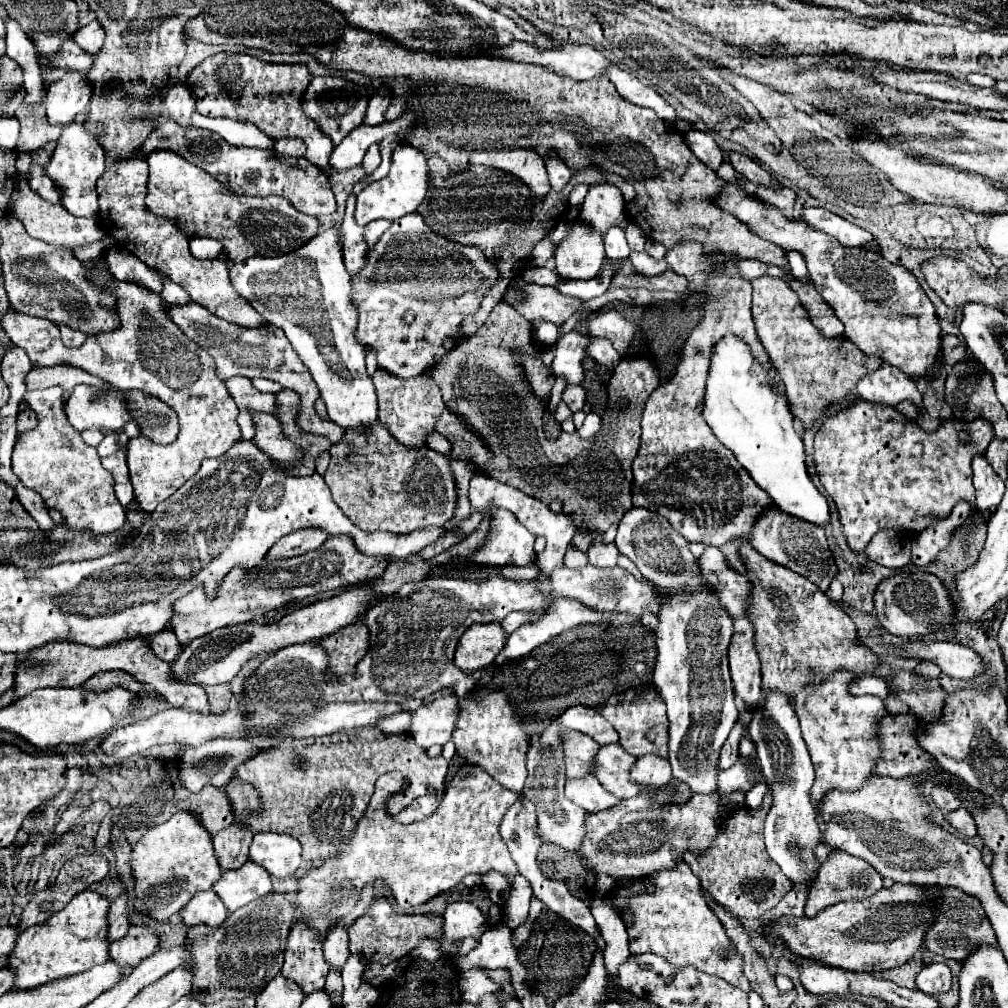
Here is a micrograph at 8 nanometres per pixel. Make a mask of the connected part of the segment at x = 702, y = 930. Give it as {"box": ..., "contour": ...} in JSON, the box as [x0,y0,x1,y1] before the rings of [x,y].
{"box":[622,863,752,993],"contour":[[[680,863],[676,869],[652,873],[650,881],[656,885],[652,895],[630,897],[622,907],[622,919],[630,937],[630,953],[656,953],[676,967],[694,965],[698,971],[722,977],[730,985],[750,993],[752,987],[742,969],[744,959],[734,951],[734,943],[730,943],[724,925],[708,907],[700,879],[692,869]]]}

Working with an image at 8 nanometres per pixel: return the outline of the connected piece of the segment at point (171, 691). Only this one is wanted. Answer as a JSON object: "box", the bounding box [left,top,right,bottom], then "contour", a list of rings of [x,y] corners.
{"box":[16,639,208,713],"contour":[[[130,639],[130,641],[114,643],[110,647],[82,647],[78,643],[46,643],[46,647],[40,647],[38,651],[28,651],[24,659],[26,663],[30,663],[30,659],[38,659],[42,667],[18,667],[16,697],[24,697],[38,687],[78,687],[84,685],[94,673],[120,669],[120,671],[128,671],[138,681],[156,689],[162,697],[166,697],[176,707],[186,707],[200,713],[208,711],[208,699],[204,687],[198,687],[196,683],[178,683],[178,679],[170,679],[168,663],[158,659],[154,651],[144,643],[144,639]]]}

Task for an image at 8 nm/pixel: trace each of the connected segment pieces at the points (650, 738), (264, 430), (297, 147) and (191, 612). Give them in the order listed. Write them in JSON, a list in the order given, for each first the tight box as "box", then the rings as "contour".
[{"box":[596,687,668,757],"contour":[[[644,687],[638,691],[626,691],[620,695],[612,695],[604,705],[596,707],[598,713],[602,713],[614,729],[620,733],[620,745],[630,751],[634,757],[642,757],[646,753],[654,753],[660,757],[668,757],[668,717],[666,717],[666,705],[656,693],[654,687]]]},{"box":[254,413,302,467],"contour":[[[258,413],[254,415],[254,421],[256,421],[254,443],[262,451],[266,451],[274,461],[290,467],[290,463],[298,463],[298,459],[302,459],[302,451],[298,451],[298,447],[294,447],[294,443],[290,443],[290,439],[282,435],[282,423],[278,423],[276,415]]]},{"box":[274,137,306,157],"contour":[[[294,137],[278,139],[274,149],[278,153],[286,153],[286,155],[294,155],[294,157],[304,157],[304,153],[306,153],[306,145],[302,145],[302,139],[294,139]]]},{"box":[170,535,390,643],"contour":[[[332,535],[320,549],[308,551],[302,557],[266,561],[266,565],[254,567],[254,571],[242,571],[242,567],[236,567],[226,575],[226,579],[222,579],[222,587],[218,587],[218,595],[214,599],[210,599],[202,587],[196,587],[190,595],[184,595],[174,605],[174,619],[170,621],[170,627],[180,643],[190,643],[192,639],[208,635],[214,629],[234,623],[248,623],[286,601],[306,599],[324,591],[366,583],[374,577],[380,577],[388,563],[390,559],[362,555],[362,551],[354,547],[354,539]]]}]

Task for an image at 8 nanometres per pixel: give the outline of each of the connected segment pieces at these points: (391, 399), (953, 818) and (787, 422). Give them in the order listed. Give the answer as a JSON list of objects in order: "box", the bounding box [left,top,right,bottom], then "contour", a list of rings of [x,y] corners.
[{"box":[372,371,444,445],"contour":[[[376,371],[372,375],[378,393],[378,419],[390,429],[390,433],[404,445],[424,445],[426,433],[434,429],[436,419],[444,411],[444,401],[434,379],[419,375],[409,379],[398,379],[388,371]]]},{"box":[946,807,976,837],"contour":[[[964,807],[948,813],[948,815],[946,815],[946,821],[948,821],[958,833],[962,833],[964,837],[974,837],[974,835],[976,835],[974,819],[970,817],[970,813],[968,813]]]},{"box":[704,335,830,529],"contour":[[[726,335],[712,351],[704,419],[720,443],[734,453],[738,463],[772,497],[780,511],[822,529],[830,525],[828,501],[806,471],[804,445],[794,431],[794,419],[784,391],[768,383],[764,369],[754,361],[746,343],[734,335]]]}]

